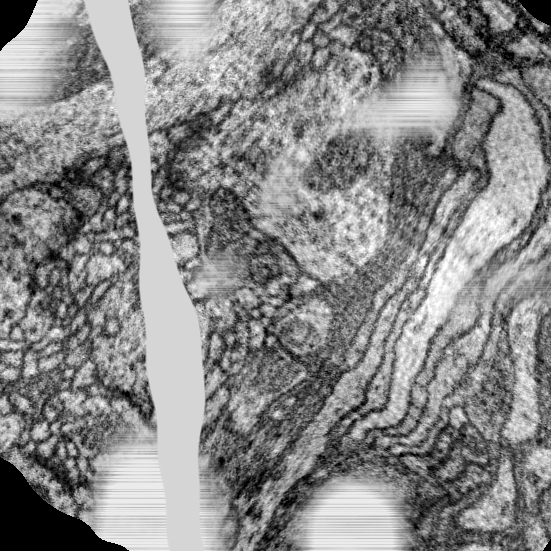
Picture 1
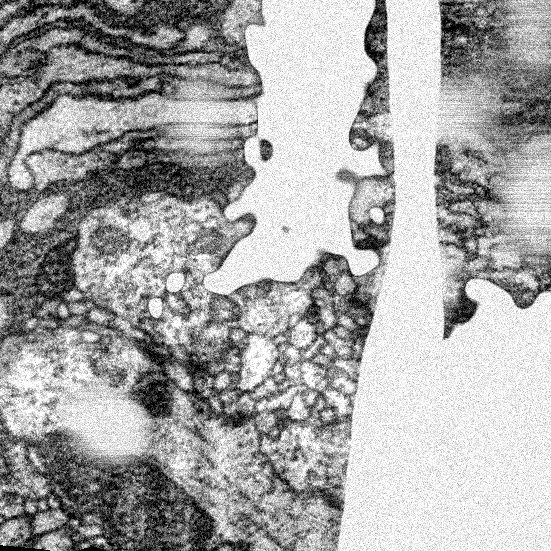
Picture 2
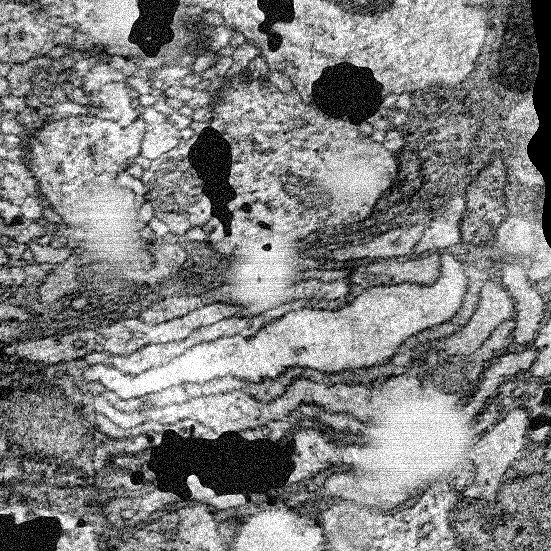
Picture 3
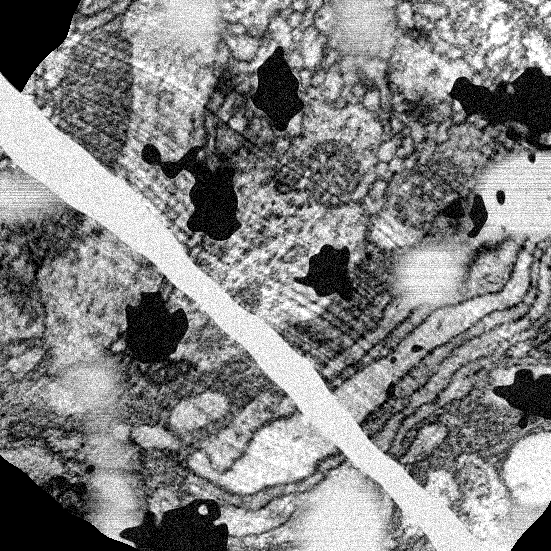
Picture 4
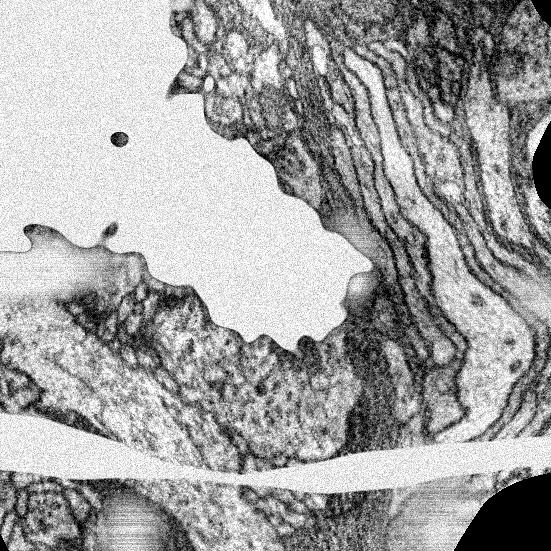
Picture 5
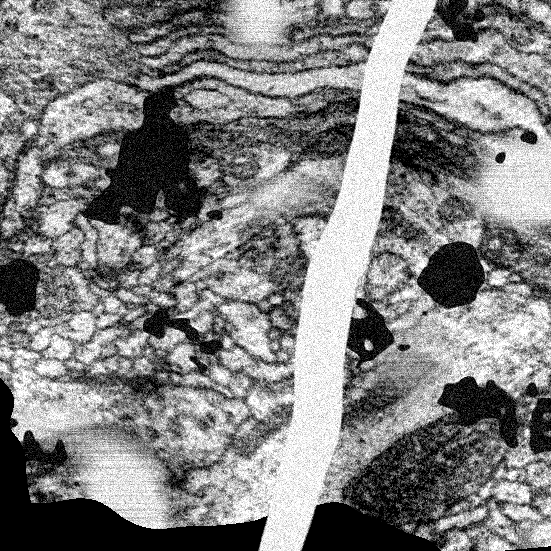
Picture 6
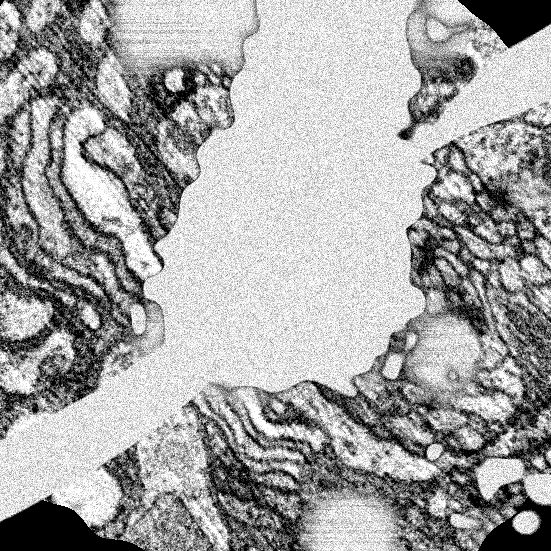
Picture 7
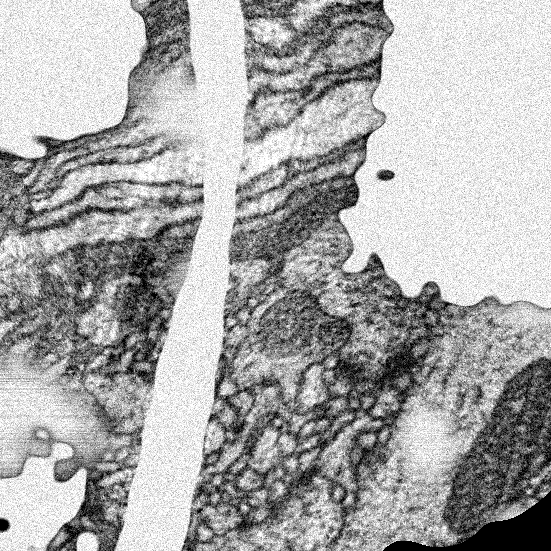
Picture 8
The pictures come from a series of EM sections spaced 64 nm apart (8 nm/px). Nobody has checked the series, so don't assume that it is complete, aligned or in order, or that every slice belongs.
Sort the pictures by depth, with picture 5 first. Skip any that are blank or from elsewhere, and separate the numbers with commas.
5, 3, 1, 8, 4, 2, 6, 7

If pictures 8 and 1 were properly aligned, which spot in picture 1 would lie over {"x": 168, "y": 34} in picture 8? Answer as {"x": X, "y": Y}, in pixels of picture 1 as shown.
{"x": 511, "y": 373}

